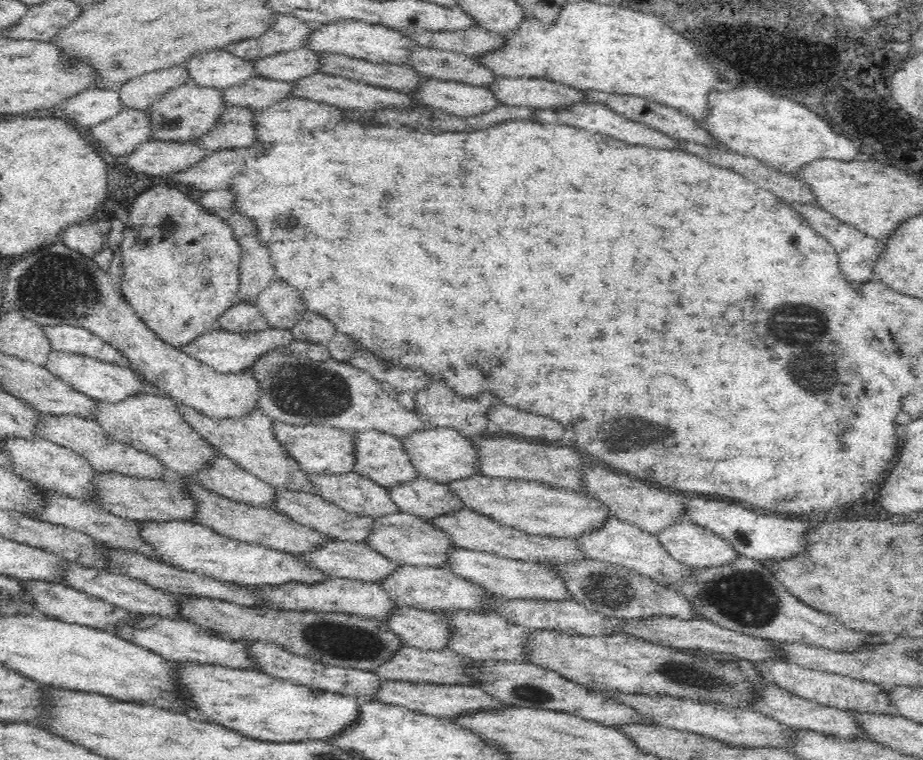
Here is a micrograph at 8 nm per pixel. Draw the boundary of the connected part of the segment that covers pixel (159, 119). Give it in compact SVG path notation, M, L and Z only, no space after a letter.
M193 83L169 88L146 110L150 123L151 139L182 143L197 139L217 123L223 106L222 91L218 88L198 86Z

